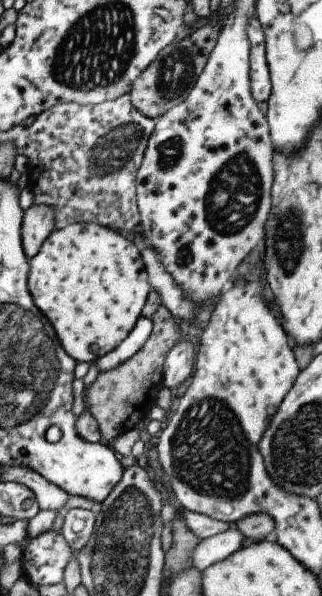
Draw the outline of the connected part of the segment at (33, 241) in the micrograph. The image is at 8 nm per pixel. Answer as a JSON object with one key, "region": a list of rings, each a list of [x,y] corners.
{"region":[[[33,204],[23,214],[22,246],[29,259],[36,256],[46,238],[56,229],[54,220],[54,210],[44,204]]]}

